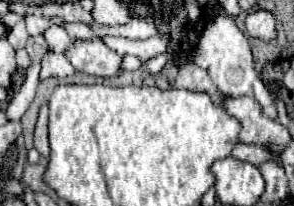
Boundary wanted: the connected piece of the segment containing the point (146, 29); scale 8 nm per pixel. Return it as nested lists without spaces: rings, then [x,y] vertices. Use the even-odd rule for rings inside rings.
[[[133,18],[129,24],[105,26],[95,22],[92,30],[99,36],[124,37],[131,40],[145,40],[157,34],[153,18]]]

